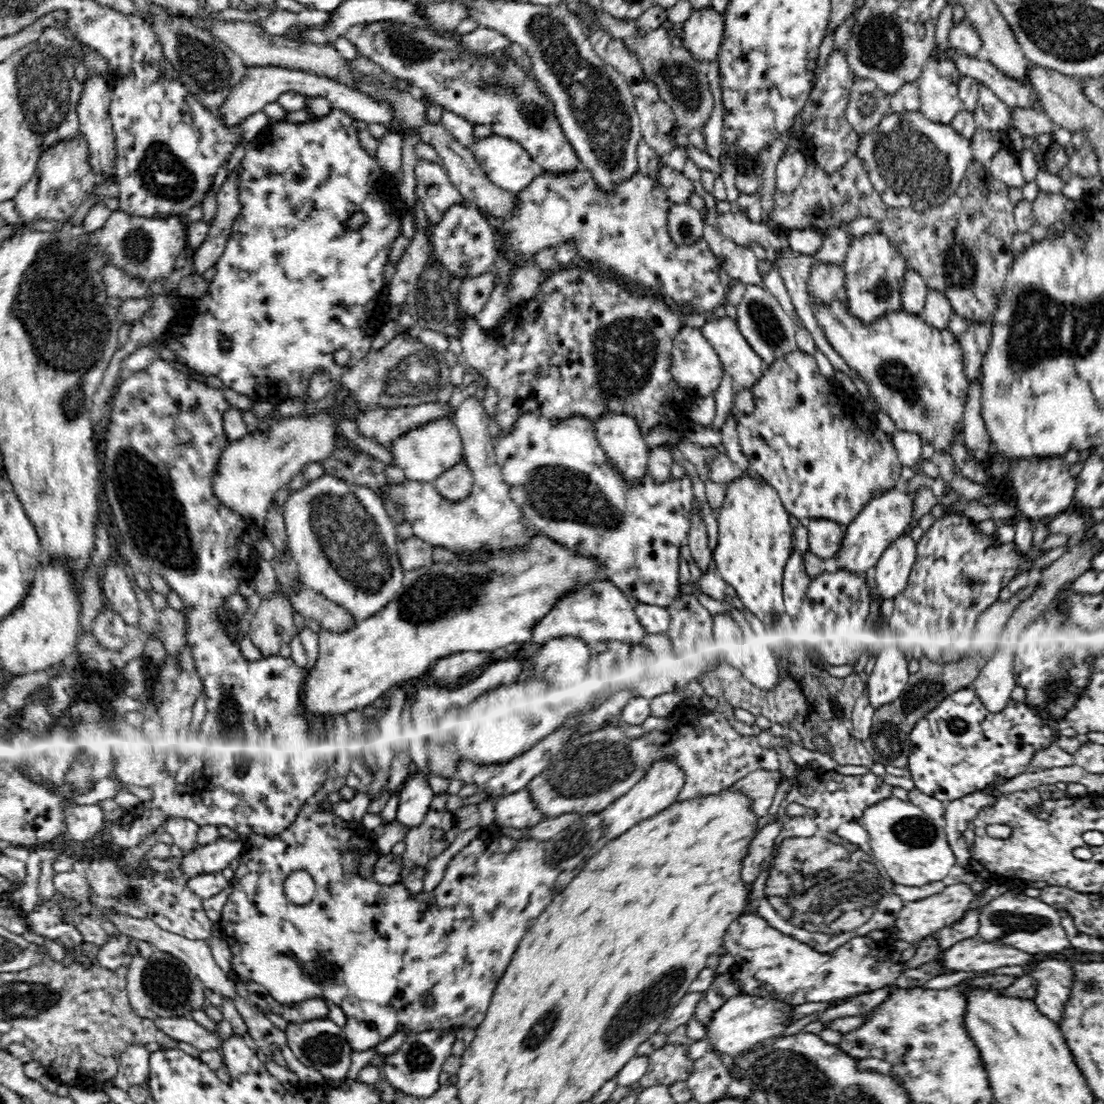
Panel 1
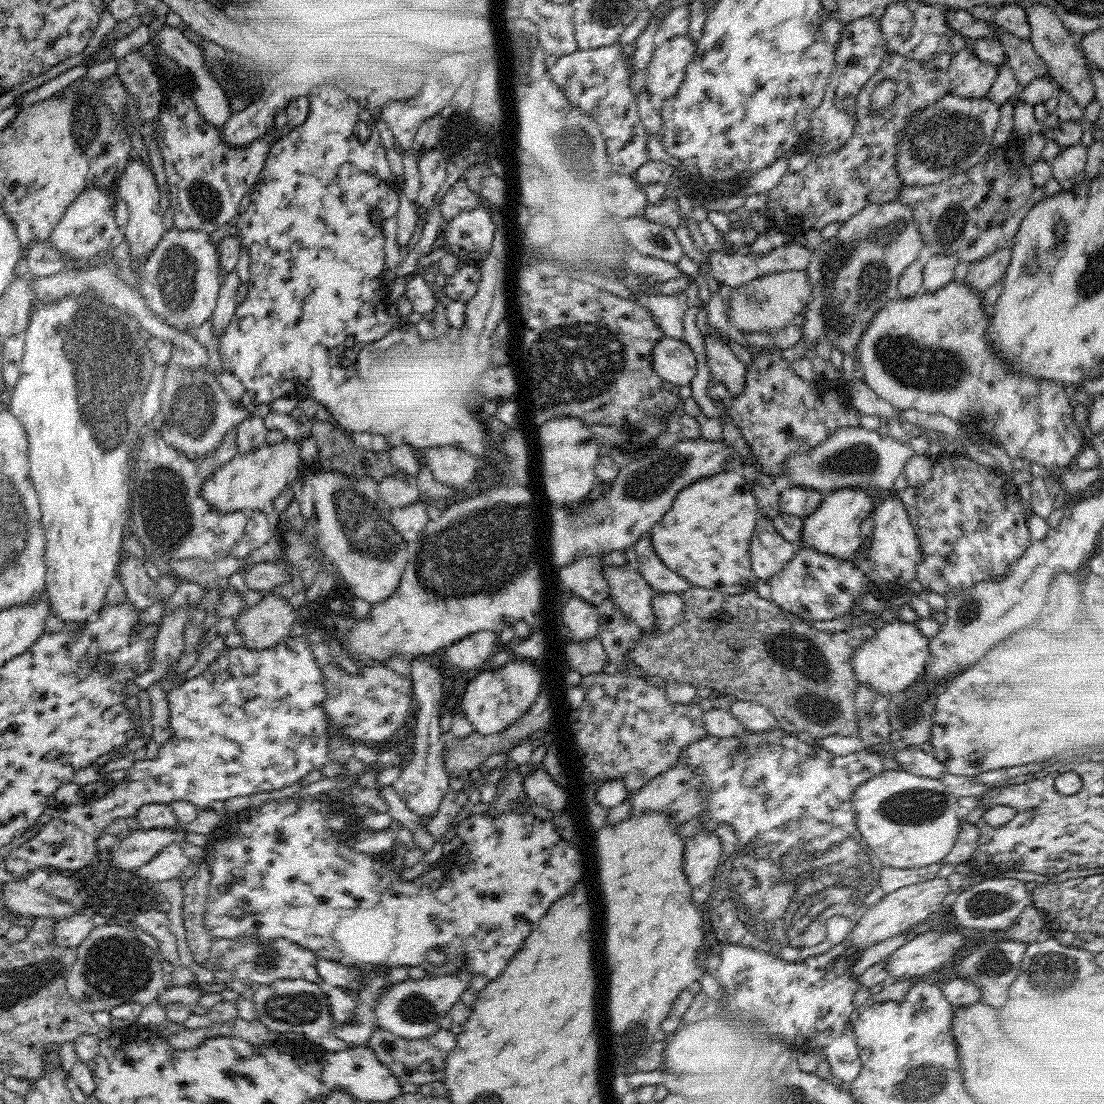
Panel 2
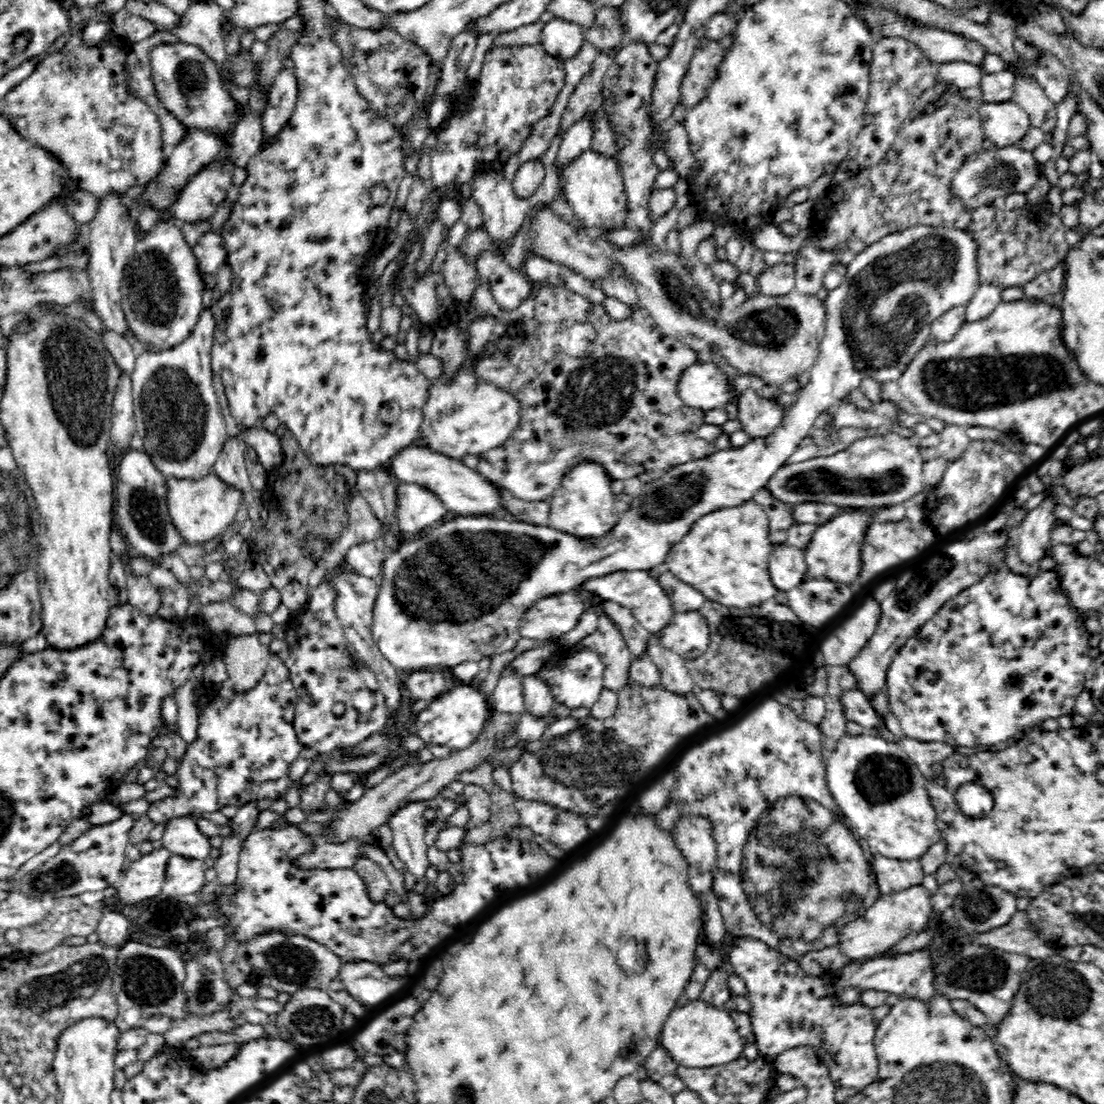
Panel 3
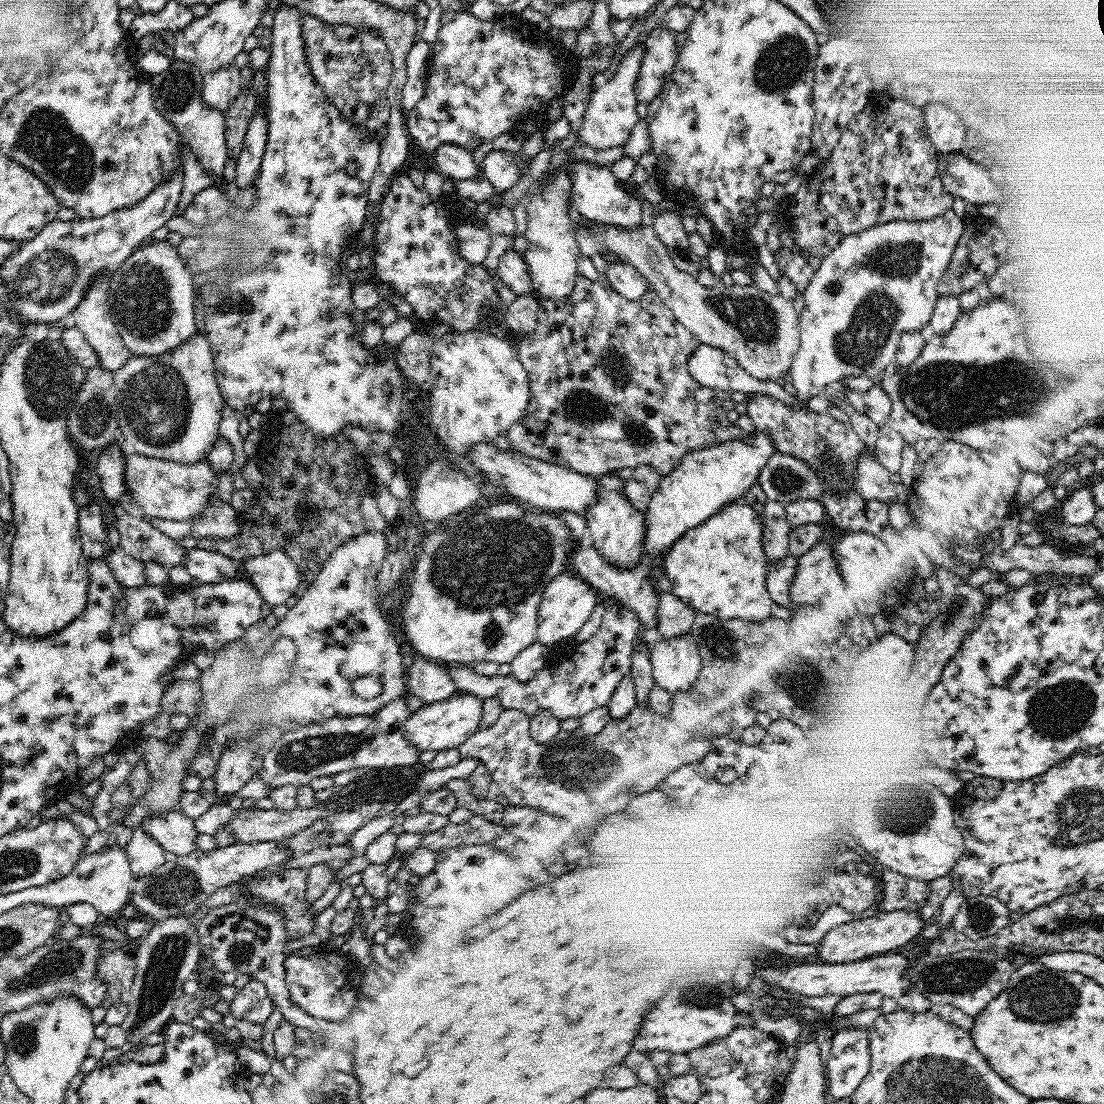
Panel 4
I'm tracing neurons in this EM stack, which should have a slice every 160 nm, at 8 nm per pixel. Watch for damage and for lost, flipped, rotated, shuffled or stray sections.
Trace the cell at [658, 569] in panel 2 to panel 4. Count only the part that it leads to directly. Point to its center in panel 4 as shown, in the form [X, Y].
[674, 619]

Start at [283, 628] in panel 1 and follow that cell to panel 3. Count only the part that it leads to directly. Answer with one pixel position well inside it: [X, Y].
[245, 659]

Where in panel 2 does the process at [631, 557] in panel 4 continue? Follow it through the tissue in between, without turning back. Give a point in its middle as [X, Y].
[567, 454]

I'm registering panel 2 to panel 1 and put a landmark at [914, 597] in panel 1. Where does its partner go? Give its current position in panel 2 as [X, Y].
[941, 551]

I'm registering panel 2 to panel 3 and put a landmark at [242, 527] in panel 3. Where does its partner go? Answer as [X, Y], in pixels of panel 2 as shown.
[256, 511]

